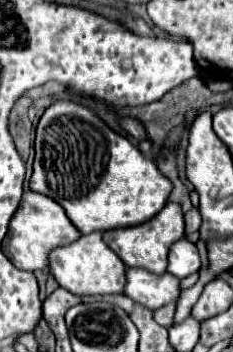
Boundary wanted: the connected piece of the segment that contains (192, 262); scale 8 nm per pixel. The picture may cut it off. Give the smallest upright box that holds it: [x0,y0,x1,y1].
[168,237,200,279]

